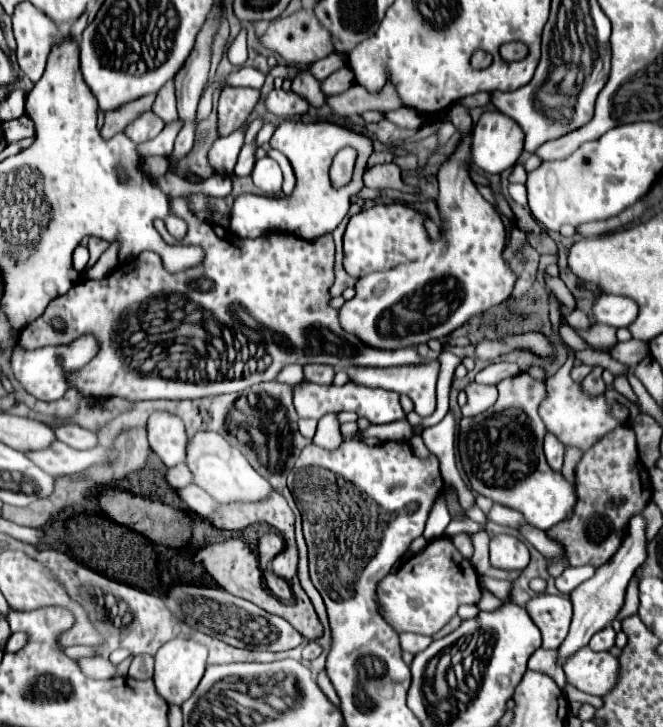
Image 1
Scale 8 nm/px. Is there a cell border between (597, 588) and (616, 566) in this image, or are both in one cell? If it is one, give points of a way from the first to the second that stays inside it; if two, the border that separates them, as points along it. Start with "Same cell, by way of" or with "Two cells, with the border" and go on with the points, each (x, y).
Same cell, by way of (603, 576)

